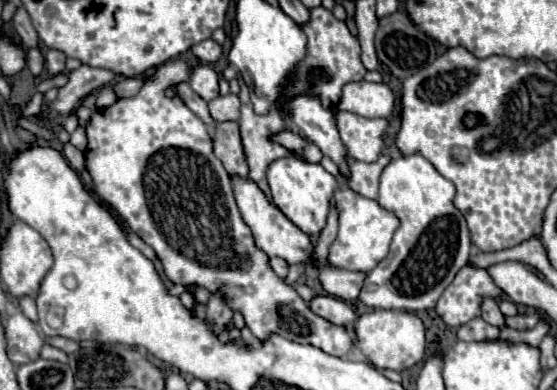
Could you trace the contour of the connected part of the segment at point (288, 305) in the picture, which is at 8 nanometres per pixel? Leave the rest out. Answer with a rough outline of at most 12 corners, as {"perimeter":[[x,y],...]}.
{"perimeter":[[166,87],[92,115],[96,195],[260,341],[346,357],[272,271],[204,121]]}

